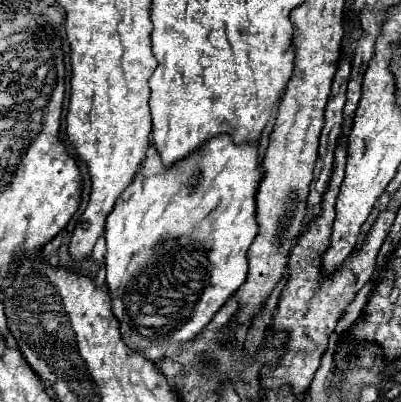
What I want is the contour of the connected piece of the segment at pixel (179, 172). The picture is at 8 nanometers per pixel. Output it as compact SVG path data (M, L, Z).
M223 135L223 137L215 137L211 139L207 145L203 145L205 149L197 151L195 155L187 157L185 161L173 165L171 169L165 169L161 165L161 159L157 153L149 153L149 157L143 161L141 171L137 173L135 181L119 195L113 211L107 217L105 223L105 239L107 239L107 253L105 253L105 269L107 269L107 289L113 301L113 313L119 321L119 329L121 329L121 337L125 341L125 345L133 351L139 351L147 361L157 363L165 357L167 349L171 343L187 343L191 339L195 339L205 327L207 323L213 319L213 315L227 303L227 299L245 283L247 277L247 249L251 245L251 241L257 235L257 221L255 221L255 193L261 181L261 167L259 167L259 149L255 143L249 145L235 145L231 141L231 137Z

